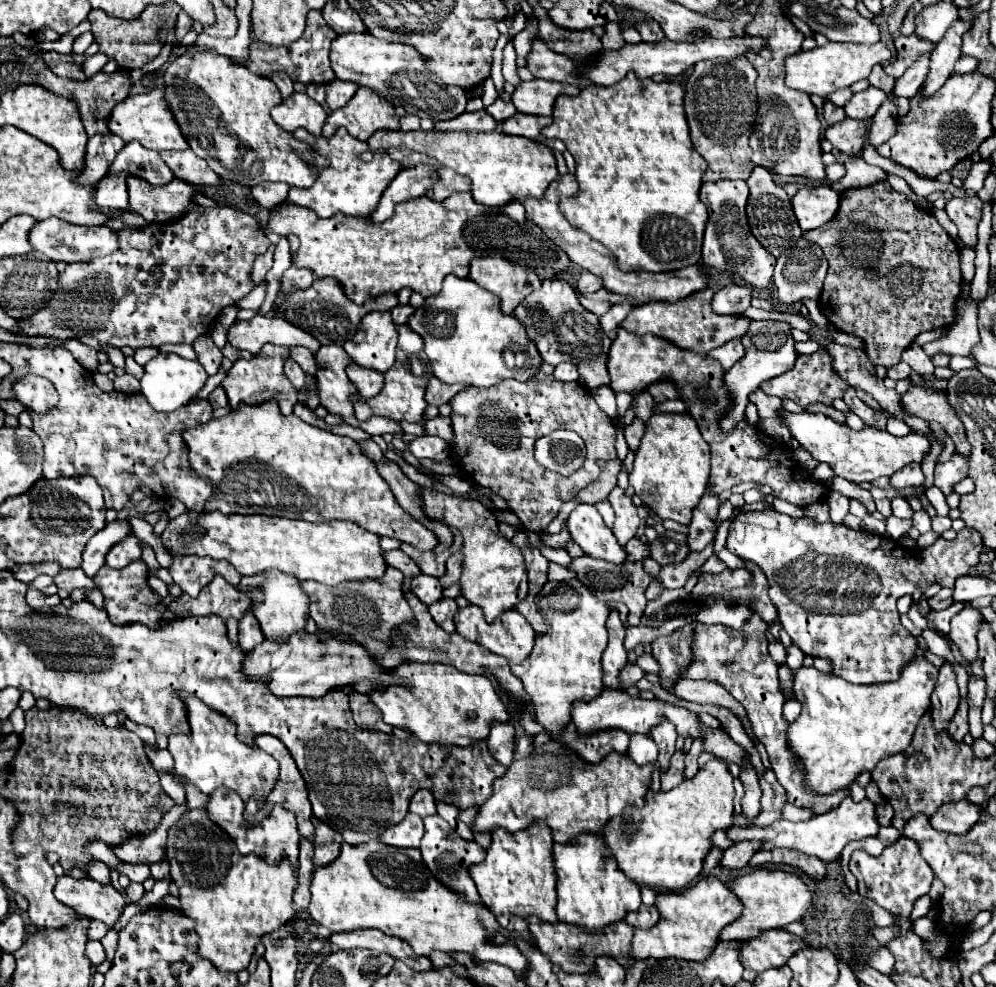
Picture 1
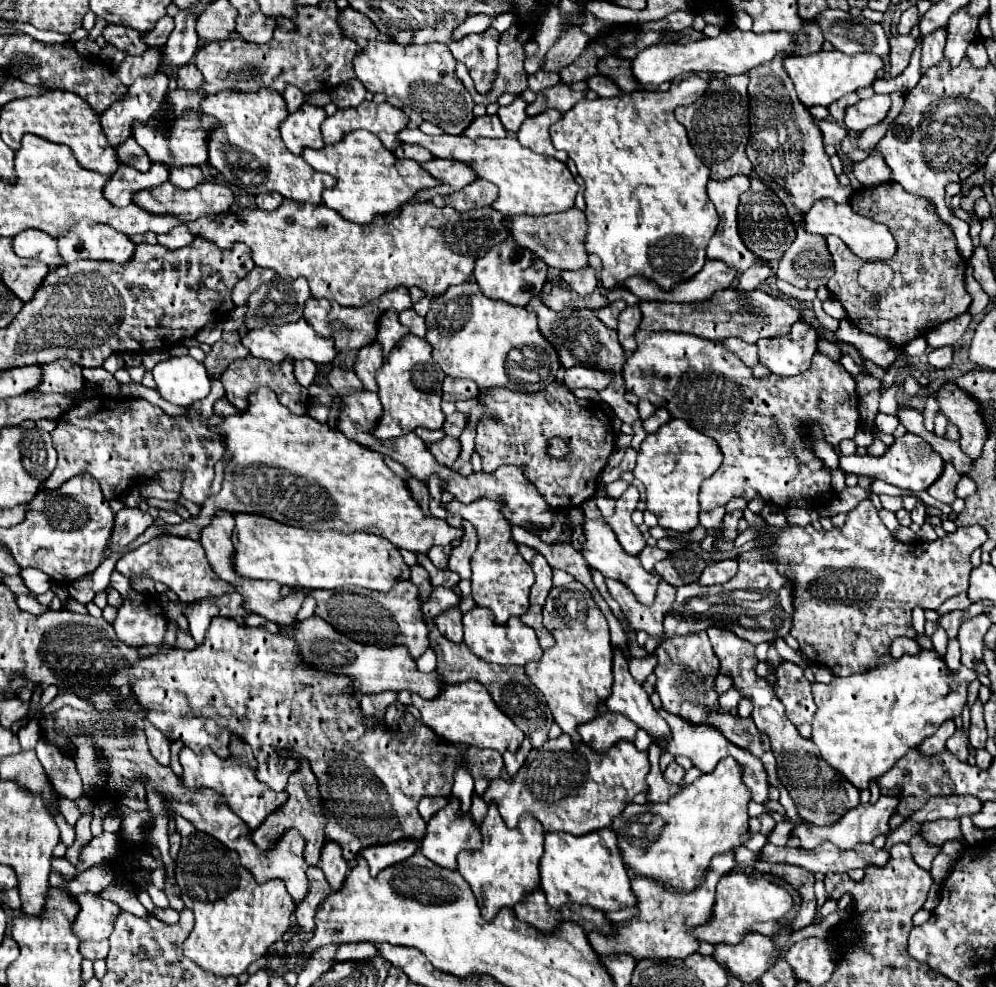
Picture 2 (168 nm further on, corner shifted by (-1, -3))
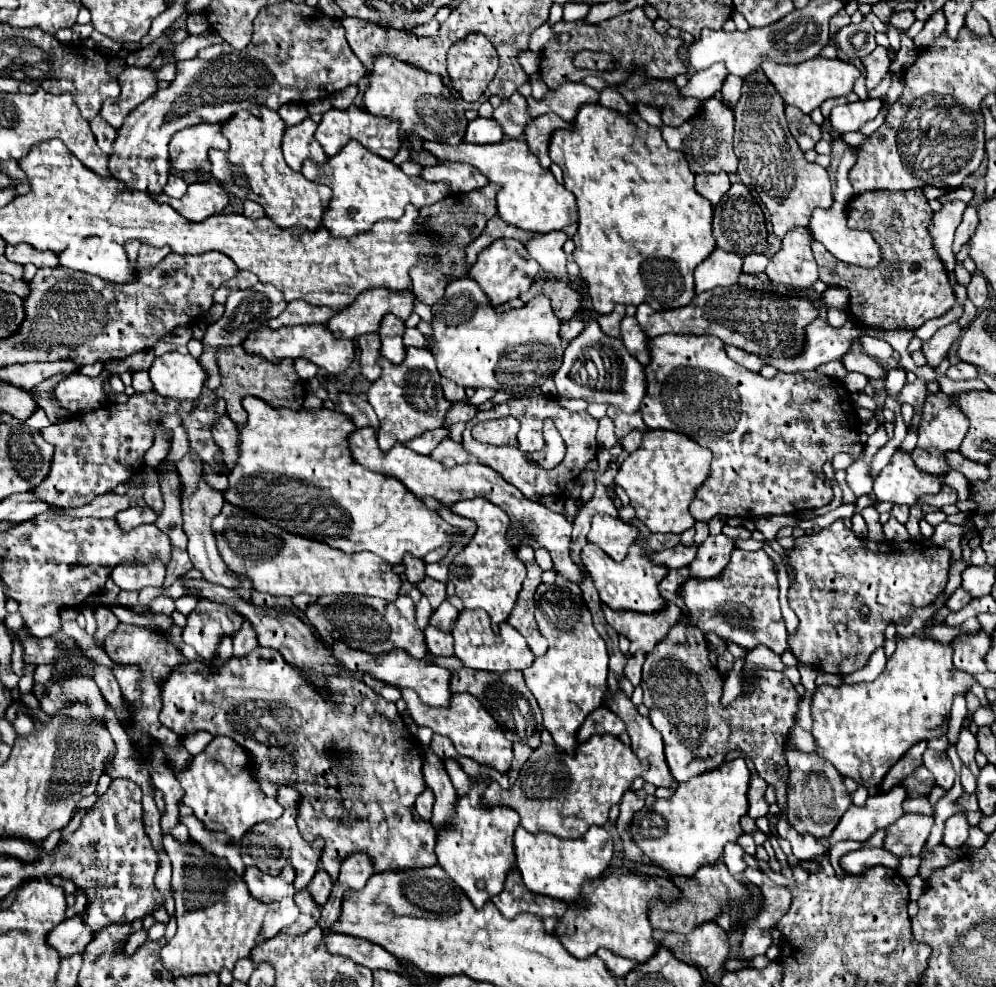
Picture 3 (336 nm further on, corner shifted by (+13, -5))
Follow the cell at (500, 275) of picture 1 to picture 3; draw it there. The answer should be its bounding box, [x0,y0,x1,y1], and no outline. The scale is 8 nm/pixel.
[468,239,540,307]

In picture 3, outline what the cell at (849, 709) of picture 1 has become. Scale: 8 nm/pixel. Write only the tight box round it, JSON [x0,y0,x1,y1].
[810,637,972,789]

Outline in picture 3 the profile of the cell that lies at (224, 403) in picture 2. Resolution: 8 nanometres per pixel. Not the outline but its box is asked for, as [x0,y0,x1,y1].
[212,415,236,469]

